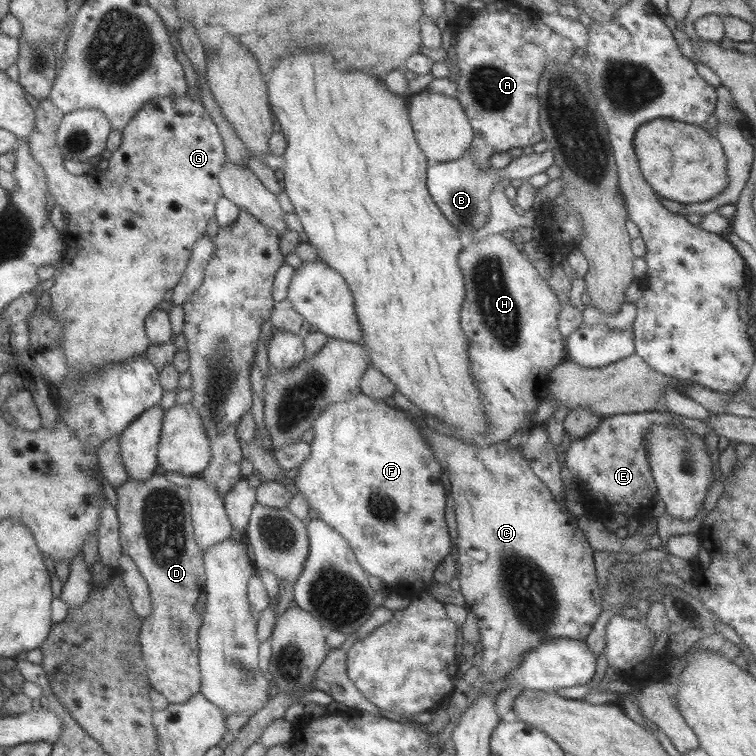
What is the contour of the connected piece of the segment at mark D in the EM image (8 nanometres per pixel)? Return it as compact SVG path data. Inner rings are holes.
M154 472L151 474L151 478L141 480L141 482L128 478L123 484L121 484L121 486L117 486L117 488L114 489L114 492L117 500L115 510L118 518L121 552L128 557L131 557L131 561L133 561L135 566L137 566L137 569L139 569L139 573L141 573L141 576L145 579L150 592L151 611L149 611L149 614L145 619L141 620L139 631L139 644L141 656L147 671L147 684L155 691L159 692L166 699L168 704L181 704L186 702L191 696L200 692L201 678L199 675L199 666L197 664L197 660L199 660L199 657L197 657L197 652L199 652L199 649L197 649L197 630L199 630L199 626L203 624L203 613L196 612L195 609L193 609L193 606L195 606L195 603L197 602L197 596L201 594L201 588L203 588L205 580L202 559L204 552L197 548L195 537L193 537L188 488L178 486L173 482L168 481L165 476Z

